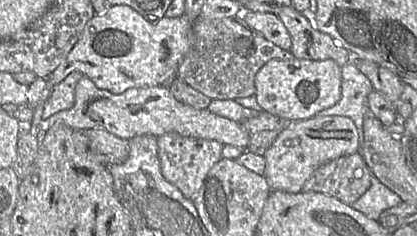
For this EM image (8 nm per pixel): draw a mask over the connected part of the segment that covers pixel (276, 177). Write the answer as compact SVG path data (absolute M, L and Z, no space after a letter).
M313 116L292 121L263 154L265 177L271 190L290 193L302 191L311 174L324 163L360 149L360 134L355 122L346 116Z

